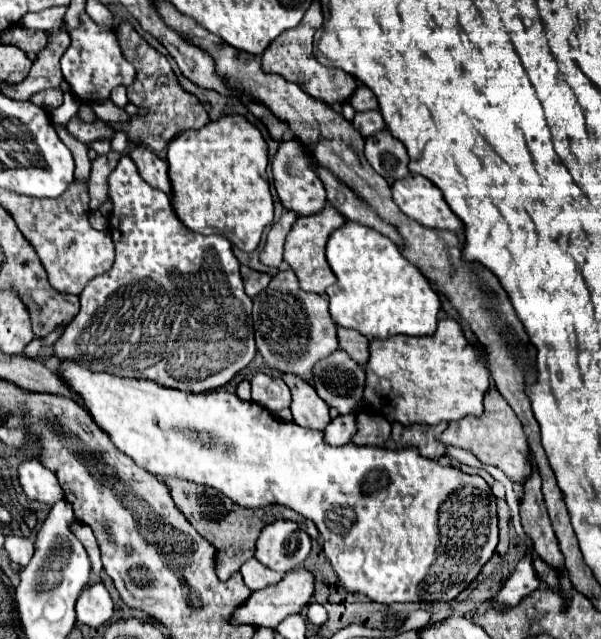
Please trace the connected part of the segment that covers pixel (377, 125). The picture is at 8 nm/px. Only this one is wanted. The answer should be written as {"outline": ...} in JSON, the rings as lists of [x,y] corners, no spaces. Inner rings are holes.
{"outline":[[[380,111],[356,113],[352,125],[354,125],[354,129],[356,129],[362,137],[370,137],[370,135],[386,129],[386,121],[382,119],[382,113],[380,113]]]}

